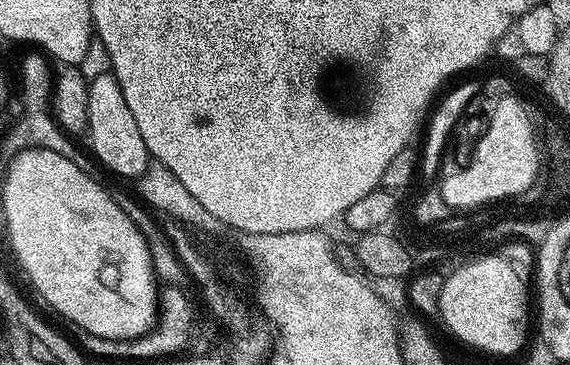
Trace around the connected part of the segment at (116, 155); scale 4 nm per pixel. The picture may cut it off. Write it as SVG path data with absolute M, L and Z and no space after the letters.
M110 72L88 79L88 84L87 139L89 138L89 146L93 149L94 156L121 178L130 178L130 180L140 178L151 165L149 149L147 144L143 144L139 124L135 124L135 116L131 116L131 108L127 108L127 100L123 100L123 88L119 88L119 80Z

